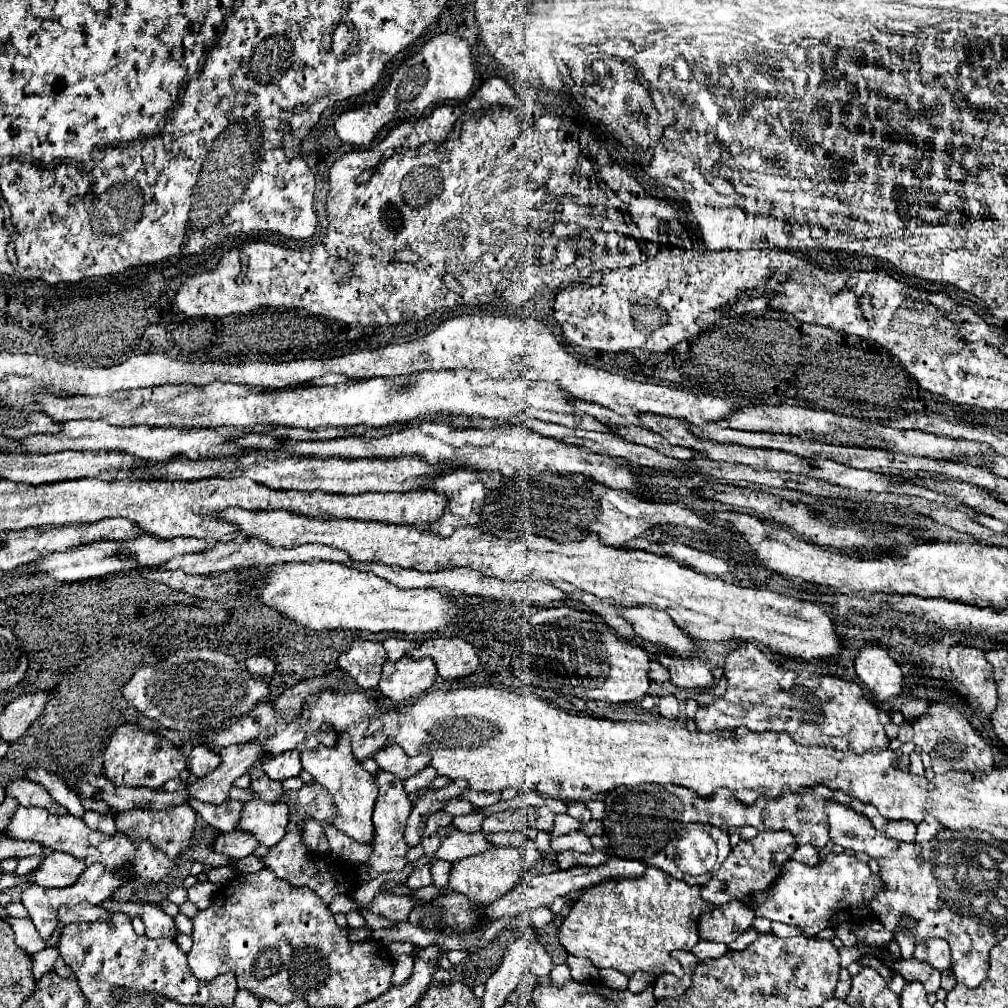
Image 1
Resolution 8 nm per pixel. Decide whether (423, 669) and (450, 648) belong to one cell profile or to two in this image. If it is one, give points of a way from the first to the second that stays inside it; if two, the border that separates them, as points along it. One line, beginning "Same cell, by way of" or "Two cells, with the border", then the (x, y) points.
Two cells, with the border (408, 656), (416, 660), (424, 658), (432, 659), (433, 663), (435, 663), (436, 665), (439, 679)

